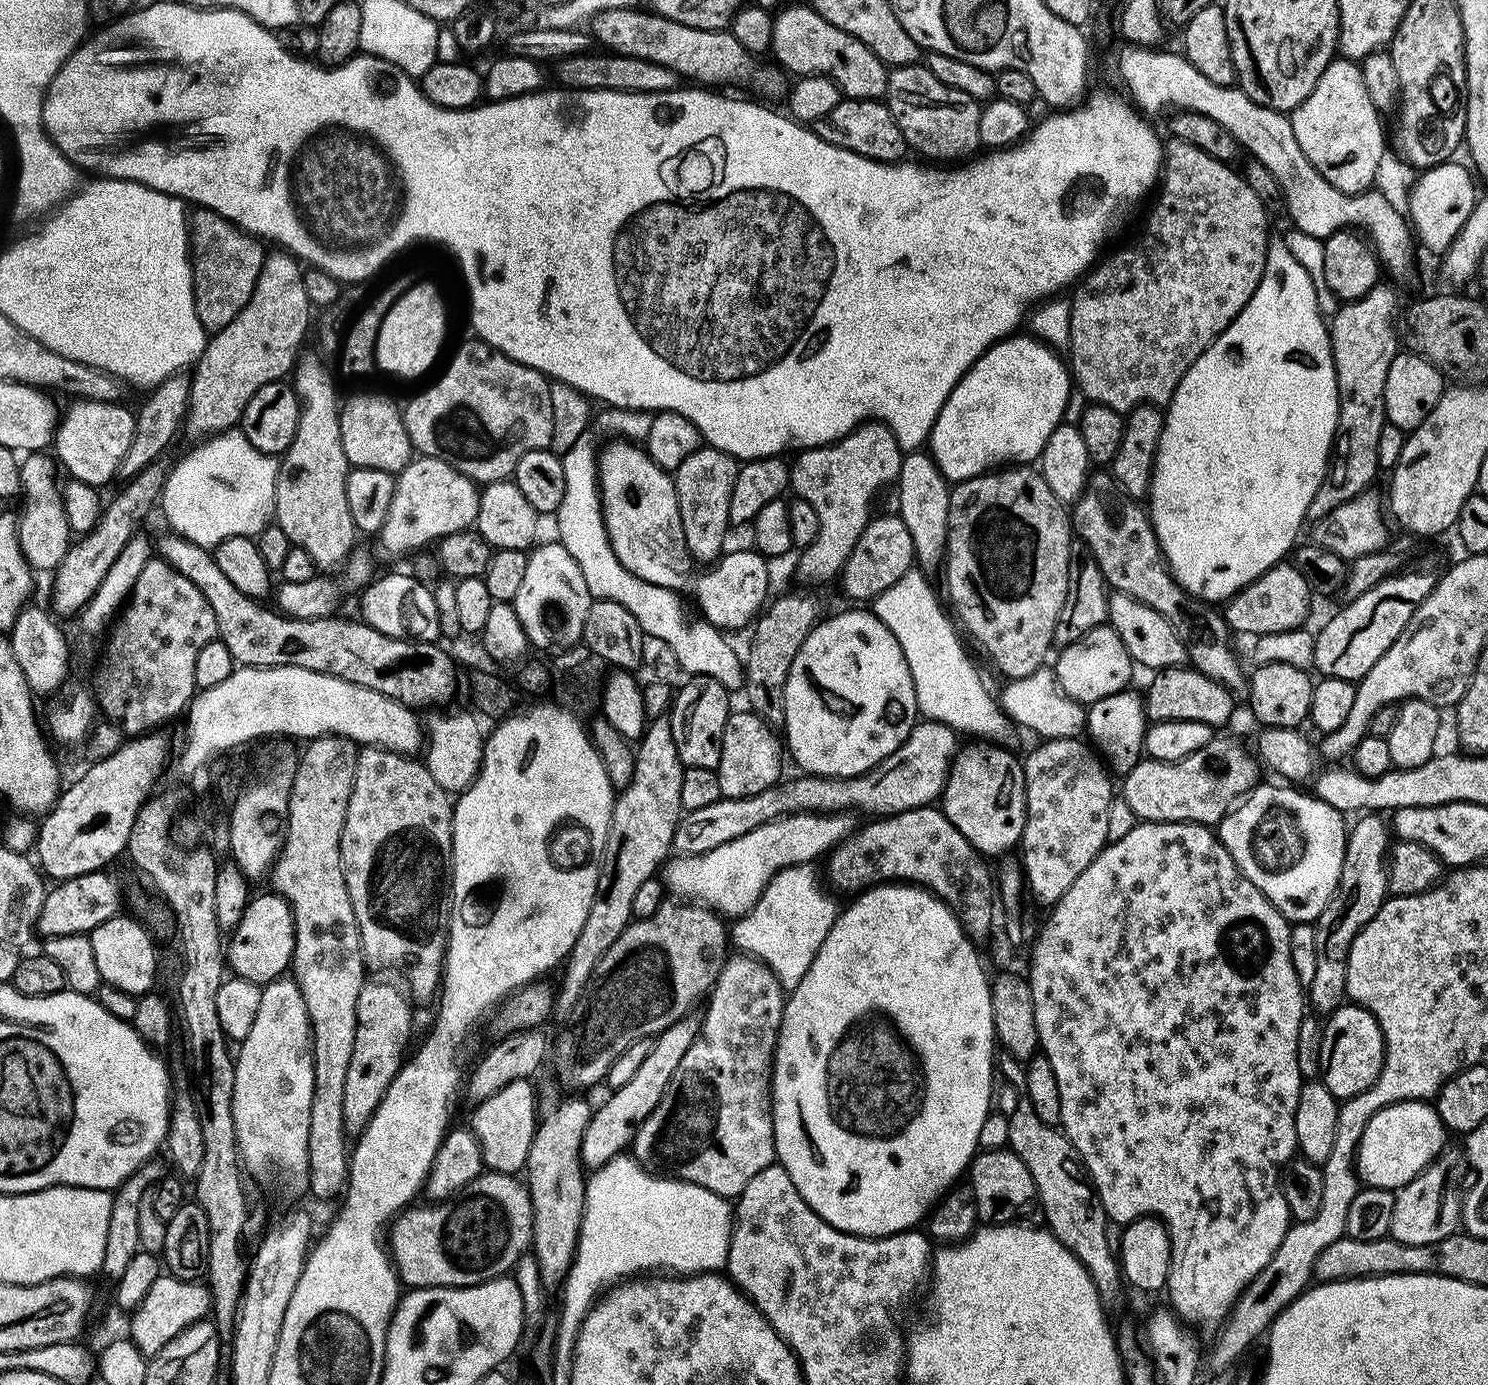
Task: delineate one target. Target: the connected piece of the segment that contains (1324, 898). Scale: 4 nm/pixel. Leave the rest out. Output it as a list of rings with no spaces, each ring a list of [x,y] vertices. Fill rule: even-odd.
[[[1267,782],[1253,788],[1247,799],[1237,803],[1232,811],[1220,821],[1218,835],[1223,844],[1232,844],[1232,851],[1229,854],[1236,852],[1236,856],[1232,861],[1240,860],[1239,864],[1244,864],[1244,868],[1248,868],[1248,874],[1245,877],[1252,876],[1250,882],[1256,880],[1254,886],[1258,886],[1260,893],[1288,921],[1297,924],[1312,924],[1320,919],[1321,914],[1326,910],[1326,906],[1332,901],[1332,895],[1336,892],[1336,887],[1340,881],[1342,862],[1344,861],[1344,847],[1348,841],[1346,824],[1344,828],[1346,816],[1345,813],[1338,811],[1334,806],[1316,799],[1315,795],[1308,793],[1307,796],[1306,793],[1295,792],[1292,788],[1295,787],[1277,786],[1276,784],[1267,784]],[[1264,796],[1280,796],[1280,800],[1264,800]],[[1272,804],[1284,804],[1284,808],[1292,808],[1292,812],[1296,812],[1296,816],[1300,816],[1300,824],[1304,824],[1304,836],[1308,836],[1308,852],[1304,852],[1304,860],[1300,860],[1300,864],[1296,864],[1296,868],[1292,868],[1292,872],[1284,872],[1284,876],[1264,876],[1264,872],[1260,872],[1260,868],[1256,868],[1256,864],[1252,864],[1252,852],[1248,852],[1248,836],[1244,836],[1244,832],[1248,832],[1248,824],[1252,824],[1252,820],[1260,820],[1260,816],[1264,816],[1264,808],[1272,808]]]

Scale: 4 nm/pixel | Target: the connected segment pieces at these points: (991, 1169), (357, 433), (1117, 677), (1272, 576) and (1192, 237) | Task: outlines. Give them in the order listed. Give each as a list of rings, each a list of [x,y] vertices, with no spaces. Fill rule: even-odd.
[[[1007,1146],[977,1151],[966,1169],[966,1184],[974,1194],[976,1219],[981,1225],[1015,1224],[1037,1211],[1034,1177],[1026,1170],[1026,1162]]]
[[[356,392],[339,409],[342,446],[352,468],[397,474],[414,457],[412,439],[404,425],[401,405],[380,392]]]
[[[1113,627],[1090,630],[1081,640],[1063,645],[1059,651],[1060,657],[1054,665],[1056,683],[1060,685],[1060,691],[1071,700],[1079,700],[1081,704],[1089,706],[1098,699],[1129,687],[1128,679],[1132,676],[1134,663]]]
[[[1281,562],[1276,564],[1270,570],[1260,575],[1254,582],[1248,583],[1242,591],[1238,591],[1225,603],[1223,607],[1224,620],[1227,622],[1229,629],[1240,634],[1254,634],[1255,637],[1262,637],[1267,634],[1284,633],[1297,631],[1303,627],[1304,620],[1310,610],[1310,596],[1312,589],[1306,578],[1299,572],[1295,563]]]
[[[1175,138],[1169,141],[1164,148],[1162,175],[1154,192],[1156,201],[1153,202],[1152,209],[1149,210],[1148,217],[1144,220],[1144,229],[1141,230],[1140,237],[1129,248],[1124,248],[1121,252],[1114,253],[1113,256],[1106,257],[1105,255],[1099,263],[1089,268],[1079,283],[1075,285],[1076,293],[1071,293],[1070,296],[1072,309],[1070,310],[1070,338],[1066,349],[1066,360],[1070,365],[1071,379],[1078,392],[1080,388],[1081,394],[1086,398],[1085,401],[1105,404],[1121,414],[1131,412],[1140,404],[1167,406],[1172,403],[1172,395],[1178,390],[1186,370],[1190,370],[1190,366],[1198,362],[1200,355],[1228,329],[1230,322],[1234,322],[1234,318],[1242,314],[1246,302],[1250,302],[1254,290],[1260,284],[1260,279],[1264,277],[1264,267],[1268,261],[1270,213],[1244,181],[1243,175],[1239,171],[1234,172],[1231,165],[1224,164],[1218,158],[1210,158],[1206,150],[1190,142]]]

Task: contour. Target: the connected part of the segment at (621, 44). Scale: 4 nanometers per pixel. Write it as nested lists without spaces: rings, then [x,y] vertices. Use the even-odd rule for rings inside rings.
[[[606,8],[597,13],[590,21],[590,32],[595,41],[609,53],[630,58],[642,58],[646,62],[658,62],[658,66],[666,66],[677,77],[688,82],[697,82],[702,86],[720,86],[716,84],[749,84],[756,92],[764,96],[783,97],[789,91],[790,80],[783,68],[775,63],[759,64],[761,62],[751,52],[747,52],[738,42],[731,30],[694,30],[694,26],[682,26],[680,22],[670,22],[670,18],[657,16],[651,10],[638,12],[636,8]]]

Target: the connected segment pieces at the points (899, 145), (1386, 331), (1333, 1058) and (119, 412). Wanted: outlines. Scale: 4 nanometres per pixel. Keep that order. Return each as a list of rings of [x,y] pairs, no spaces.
[[[842,98],[836,106],[824,117],[815,120],[814,131],[826,142],[830,142],[839,148],[850,150],[859,156],[865,156],[871,160],[881,162],[900,162],[905,159],[904,155],[909,155],[910,149],[902,130],[898,130],[898,122],[894,122],[894,114],[890,114],[887,103],[883,99],[879,100],[849,100]]]
[[[1381,282],[1362,298],[1341,303],[1330,318],[1328,341],[1332,344],[1340,413],[1328,471],[1308,507],[1309,521],[1324,518],[1341,504],[1373,487],[1372,479],[1380,468],[1378,440],[1386,423],[1386,373],[1390,371],[1390,362],[1394,362],[1398,351],[1394,317],[1401,308],[1399,294],[1387,282]]]
[[[1348,1002],[1327,1017],[1323,1029],[1320,1071],[1330,1094],[1343,1102],[1371,1088],[1384,1065],[1384,1035],[1380,1023],[1360,1005]]]
[[[77,399],[68,408],[68,413],[61,415],[54,437],[54,456],[57,461],[69,473],[73,480],[80,480],[83,484],[101,486],[113,475],[120,471],[122,458],[126,458],[126,450],[130,450],[130,442],[134,438],[136,418],[133,409],[123,408],[123,403],[107,404],[106,402],[94,402],[93,400]]]

